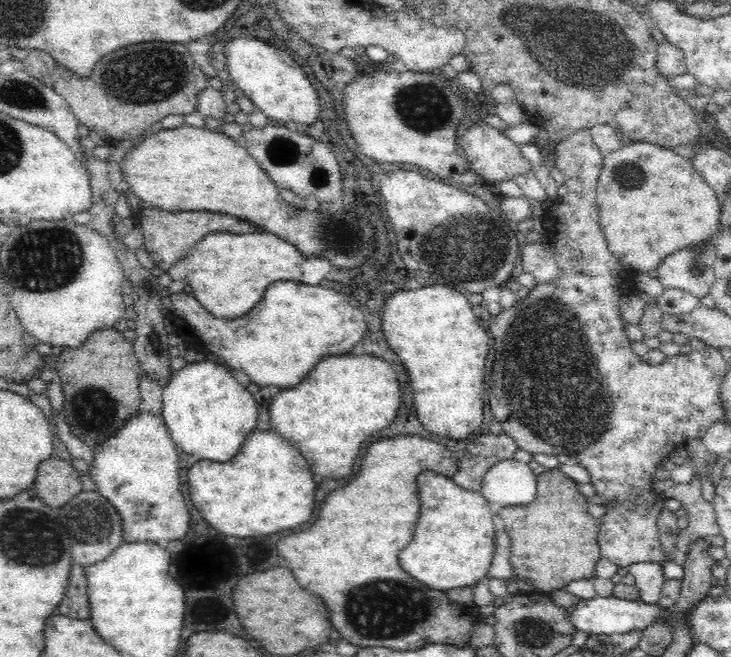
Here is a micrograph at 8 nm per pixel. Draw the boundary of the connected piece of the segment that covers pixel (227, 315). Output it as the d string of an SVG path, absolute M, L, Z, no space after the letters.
M258 230L248 234L206 234L183 258L187 266L188 291L210 314L224 320L232 320L252 310L272 282L300 280L300 266L304 260L292 244Z

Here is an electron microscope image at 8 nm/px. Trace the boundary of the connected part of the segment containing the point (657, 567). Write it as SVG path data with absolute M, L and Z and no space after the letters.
M668 559L662 562L636 562L636 564L630 564L630 566L628 566L629 573L636 577L636 584L634 586L636 586L641 593L639 602L652 604L661 598L662 585L667 581L663 572L663 565L666 561L668 561Z

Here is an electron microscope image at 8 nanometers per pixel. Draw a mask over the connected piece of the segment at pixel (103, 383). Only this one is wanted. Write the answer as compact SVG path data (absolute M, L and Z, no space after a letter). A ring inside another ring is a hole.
M114 327L92 332L76 349L65 347L62 354L58 354L55 368L64 394L62 416L72 434L90 448L103 444L106 438L114 436L120 426L140 412L139 362L133 343L126 341L123 333Z

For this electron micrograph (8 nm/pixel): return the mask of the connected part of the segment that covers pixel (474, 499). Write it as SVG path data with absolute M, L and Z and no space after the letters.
M426 470L418 476L418 488L422 502L420 520L414 540L400 552L400 566L429 588L444 593L450 589L475 586L481 579L487 578L496 549L495 526L488 507L489 502L480 493L466 490L458 486L452 478L446 478L433 470Z

